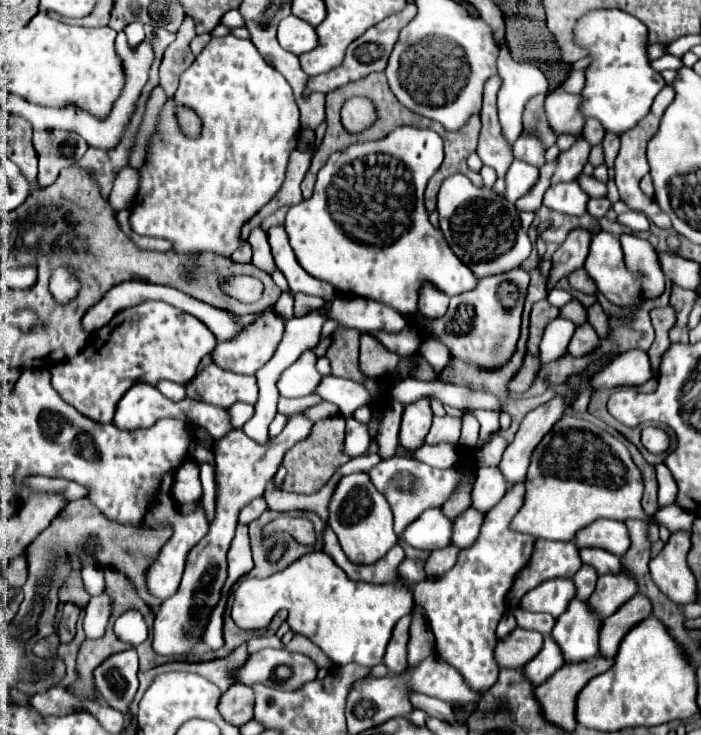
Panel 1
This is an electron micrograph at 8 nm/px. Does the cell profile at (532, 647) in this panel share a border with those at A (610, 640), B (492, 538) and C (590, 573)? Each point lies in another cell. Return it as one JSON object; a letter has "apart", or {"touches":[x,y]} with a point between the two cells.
{"A":"apart","B":{"touches":[494,655]},"C":"apart"}

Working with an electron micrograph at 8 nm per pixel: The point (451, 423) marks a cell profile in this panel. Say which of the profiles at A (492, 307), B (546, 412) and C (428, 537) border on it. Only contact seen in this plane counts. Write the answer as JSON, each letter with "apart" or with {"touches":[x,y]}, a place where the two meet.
{"A":"apart","B":"apart","C":"apart"}

